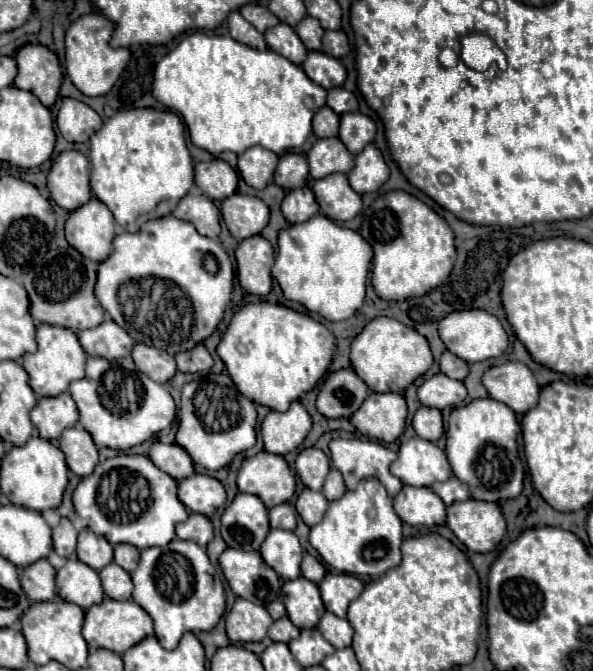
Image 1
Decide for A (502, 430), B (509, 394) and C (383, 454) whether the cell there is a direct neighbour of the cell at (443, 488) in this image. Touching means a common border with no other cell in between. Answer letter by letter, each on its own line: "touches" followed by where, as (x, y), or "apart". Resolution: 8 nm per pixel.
A: touches (463, 482)
B: apart
C: apart

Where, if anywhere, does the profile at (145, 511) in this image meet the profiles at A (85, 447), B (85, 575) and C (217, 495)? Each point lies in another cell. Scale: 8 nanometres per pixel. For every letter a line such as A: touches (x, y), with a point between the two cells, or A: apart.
A: touches (91, 473)
B: apart
C: touches (179, 499)

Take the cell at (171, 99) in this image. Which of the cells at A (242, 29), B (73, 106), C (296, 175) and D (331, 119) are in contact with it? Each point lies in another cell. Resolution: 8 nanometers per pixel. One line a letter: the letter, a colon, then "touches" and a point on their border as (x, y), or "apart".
A: touches (244, 44)
B: apart
C: touches (289, 151)
D: touches (313, 115)

